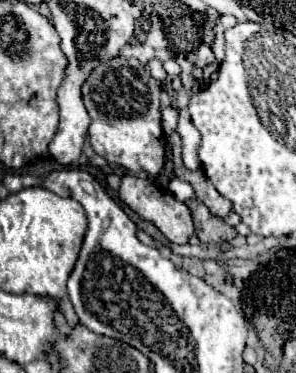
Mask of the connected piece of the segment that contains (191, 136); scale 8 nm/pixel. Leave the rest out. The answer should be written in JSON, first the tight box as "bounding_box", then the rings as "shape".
{"bounding_box":[177,112,201,170],"shape":[[[179,112],[179,122],[177,122],[177,132],[181,134],[183,140],[183,162],[191,170],[199,170],[201,162],[197,158],[197,148],[201,142],[199,130],[191,124],[189,112]]]}

